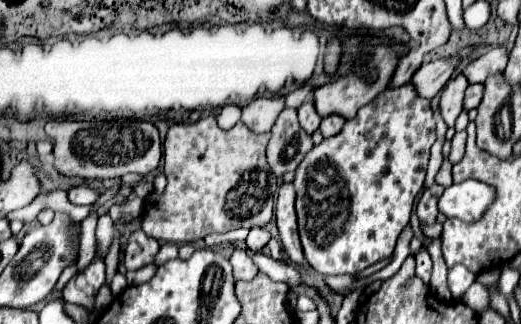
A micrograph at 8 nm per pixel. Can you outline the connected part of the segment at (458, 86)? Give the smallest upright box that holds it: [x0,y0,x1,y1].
[439,74,467,128]

